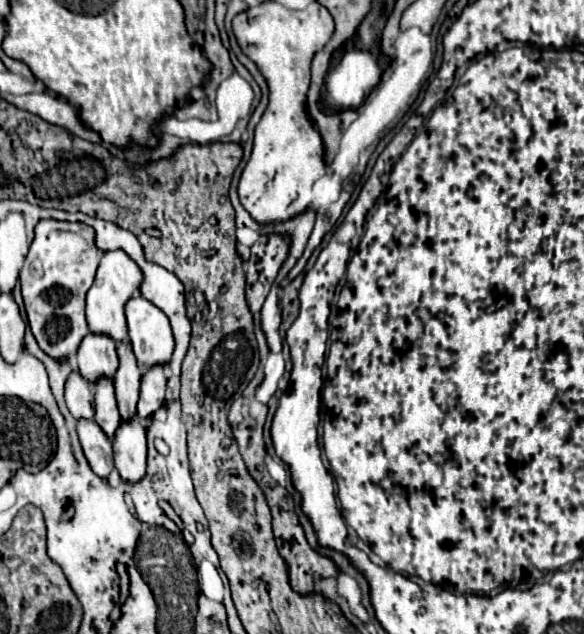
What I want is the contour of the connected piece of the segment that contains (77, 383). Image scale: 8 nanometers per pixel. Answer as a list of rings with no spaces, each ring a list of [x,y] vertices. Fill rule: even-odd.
[[[78,370],[66,378],[66,406],[74,418],[92,418],[94,414],[92,388]]]

